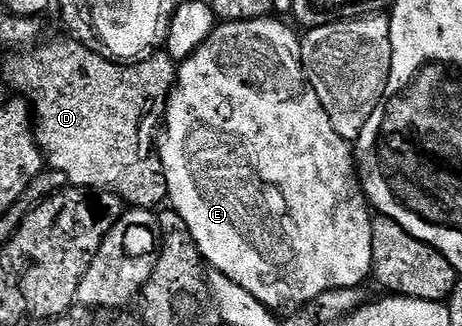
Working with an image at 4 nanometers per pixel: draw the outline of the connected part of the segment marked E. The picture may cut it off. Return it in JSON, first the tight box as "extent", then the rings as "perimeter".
{"extent":[157,18,373,310],"perimeter":[[[279,18],[262,20],[229,20],[216,23],[211,37],[199,49],[178,65],[175,74],[175,86],[167,98],[165,124],[167,120],[167,137],[162,137],[157,151],[167,183],[167,200],[181,218],[185,218],[185,226],[189,226],[189,234],[199,247],[204,261],[214,271],[225,274],[237,286],[249,290],[254,296],[272,310],[279,308],[295,308],[306,306],[321,294],[332,292],[338,288],[358,288],[363,279],[371,276],[373,262],[373,219],[372,209],[367,202],[367,195],[357,175],[357,161],[353,148],[348,141],[333,130],[333,122],[329,122],[329,114],[325,106],[321,106],[321,98],[317,98],[311,87],[306,72],[303,71],[301,54],[299,53],[300,37],[295,36],[291,28],[286,28]]]}

